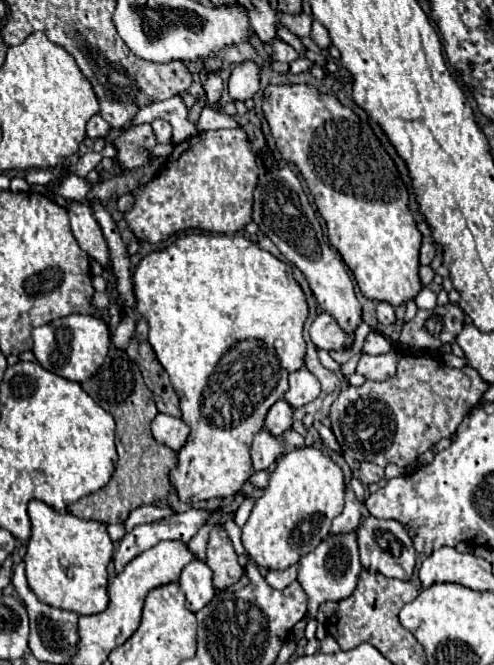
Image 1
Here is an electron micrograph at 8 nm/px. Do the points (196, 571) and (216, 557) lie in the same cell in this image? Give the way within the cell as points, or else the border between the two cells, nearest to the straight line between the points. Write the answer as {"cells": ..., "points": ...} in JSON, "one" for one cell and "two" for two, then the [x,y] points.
{"cells":"two","points":[[204,561],[207,563],[207,566],[209,566],[209,568],[211,568],[211,570],[213,571],[212,581],[216,591]]}

